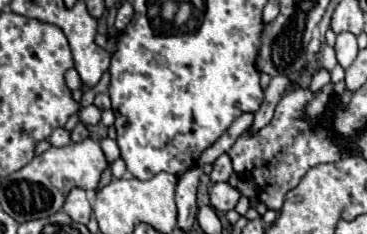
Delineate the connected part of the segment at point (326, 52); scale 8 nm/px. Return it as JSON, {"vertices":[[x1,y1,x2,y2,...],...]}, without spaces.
{"vertices":[[325,46,323,48,323,52,321,52,321,56,319,56,319,68,323,68,323,70,333,70,337,66,337,60,335,60,335,50,331,48,331,46]]}

